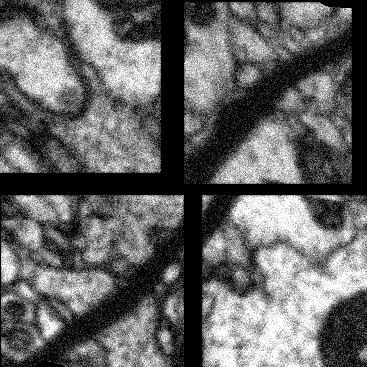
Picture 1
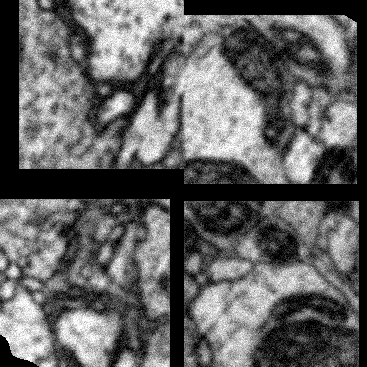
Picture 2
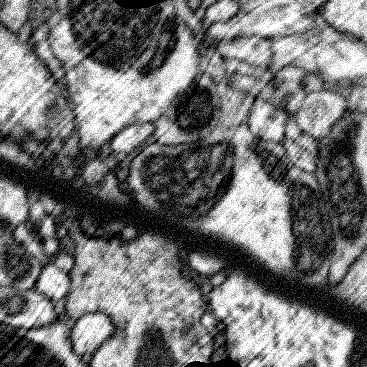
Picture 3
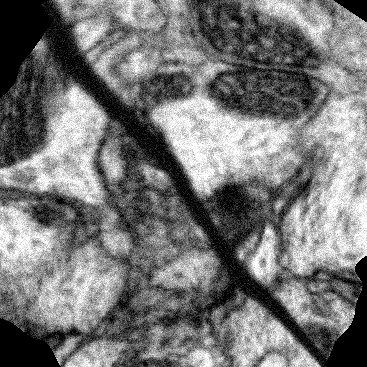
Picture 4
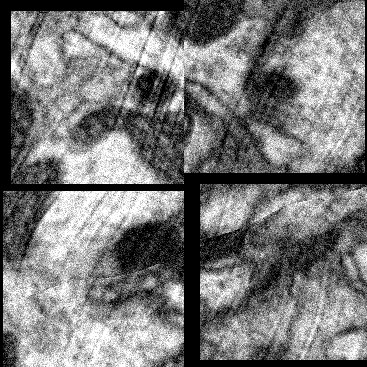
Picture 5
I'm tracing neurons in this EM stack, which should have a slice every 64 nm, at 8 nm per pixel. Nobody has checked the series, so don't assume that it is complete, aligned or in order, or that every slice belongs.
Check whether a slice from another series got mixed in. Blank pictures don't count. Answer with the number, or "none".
none

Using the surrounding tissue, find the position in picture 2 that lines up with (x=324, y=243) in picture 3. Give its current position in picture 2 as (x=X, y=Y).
(x=248, y=37)

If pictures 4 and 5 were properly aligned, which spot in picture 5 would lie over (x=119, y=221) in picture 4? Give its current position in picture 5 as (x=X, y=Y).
(x=256, y=135)

